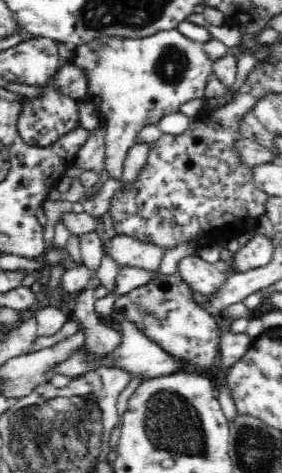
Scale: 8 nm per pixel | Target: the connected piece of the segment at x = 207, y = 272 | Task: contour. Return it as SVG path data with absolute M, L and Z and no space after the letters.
M198 255L186 256L179 259L176 275L194 292L209 295L219 291L219 287L227 279L226 272L219 264L211 264Z

